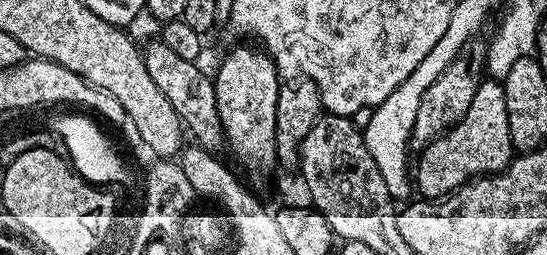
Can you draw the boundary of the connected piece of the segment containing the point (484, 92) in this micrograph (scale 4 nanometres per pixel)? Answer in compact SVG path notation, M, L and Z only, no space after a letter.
M499 80L480 81L477 92L473 96L473 104L469 104L469 112L457 125L451 127L446 134L432 140L418 155L419 167L414 167L413 182L424 199L438 200L446 198L453 190L465 185L467 181L480 176L497 174L510 164L513 157L513 147L509 136L509 112L505 112L505 96L503 83Z

